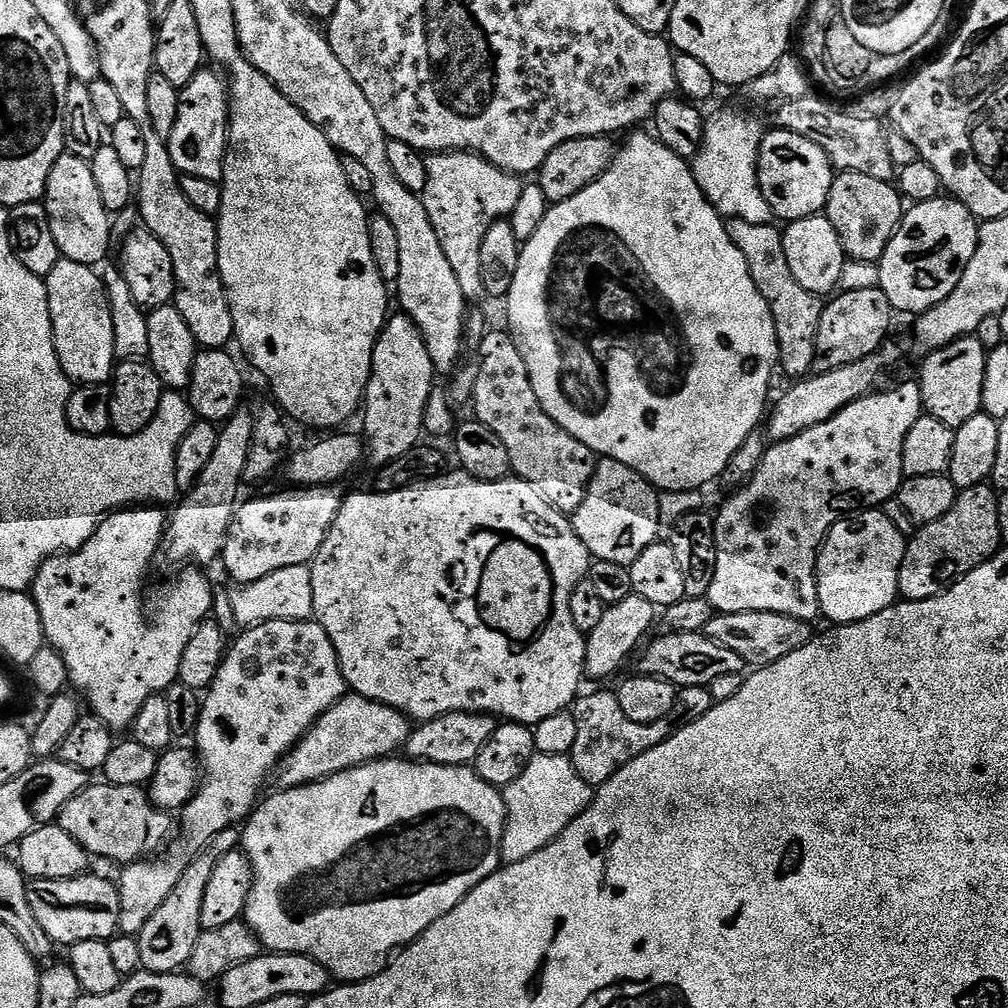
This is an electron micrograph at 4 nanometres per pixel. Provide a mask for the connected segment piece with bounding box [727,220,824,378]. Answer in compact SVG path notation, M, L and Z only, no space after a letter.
M728 220L728 233L742 250L746 262L750 266L750 274L766 302L770 306L770 314L774 318L774 330L778 338L778 368L781 373L803 378L813 371L816 363L816 339L818 338L818 322L822 318L824 304L821 297L810 290L802 290L790 274L790 262L786 262L784 237L781 229L772 224L755 224L742 220Z

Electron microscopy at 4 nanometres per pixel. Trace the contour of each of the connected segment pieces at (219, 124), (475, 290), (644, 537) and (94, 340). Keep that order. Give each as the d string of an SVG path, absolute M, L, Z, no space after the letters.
M202 70L185 88L180 89L178 118L166 143L177 172L219 184L224 178L224 159L228 153L230 84L219 71L208 71Z
M438 152L429 155L424 161L428 181L422 193L422 199L426 206L426 212L430 214L430 220L434 222L434 228L446 250L446 258L450 258L450 266L454 266L454 272L458 274L458 282L469 301L476 302L479 296L485 295L482 282L482 242L486 238L486 232L490 226L494 226L499 220L511 217L514 206L522 198L525 181L517 173L504 172L498 166L494 166L475 152Z
M604 458L597 463L582 506L571 513L570 519L589 557L631 566L642 550L657 543L656 535L661 535L659 505L657 489L645 476L622 462Z
M61 258L58 266L50 270L46 283L54 346L62 370L73 385L107 385L118 361L114 350L114 318L101 273L95 267Z

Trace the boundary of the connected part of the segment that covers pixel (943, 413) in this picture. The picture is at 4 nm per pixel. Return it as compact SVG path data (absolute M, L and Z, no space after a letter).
M975 335L964 336L944 348L929 351L924 369L918 377L924 399L924 412L938 418L938 422L953 430L970 422L970 418L981 415L984 406L984 383L988 373L988 353L989 349L984 348Z

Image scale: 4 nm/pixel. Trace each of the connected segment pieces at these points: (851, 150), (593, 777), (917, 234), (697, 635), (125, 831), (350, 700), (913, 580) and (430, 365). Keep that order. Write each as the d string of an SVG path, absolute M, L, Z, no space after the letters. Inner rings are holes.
M809 94L797 100L785 100L776 112L777 129L793 132L802 138L810 138L828 156L833 169L840 172L870 174L870 178L895 181L898 176L898 164L892 161L892 148L888 145L888 136L876 120L868 116L855 116L852 112L843 112L815 94Z
M615 691L592 692L589 696L581 695L571 705L572 716L578 722L578 735L570 753L572 764L587 784L599 786L605 784L618 770L622 770L634 758L654 750L677 731L675 719L659 720L643 724L634 722L618 706Z
M941 198L913 203L905 211L900 228L878 262L880 288L886 298L890 298L893 309L897 313L919 314L938 306L938 302L945 300L958 282L962 282L962 274L966 266L970 266L970 258L974 258L979 237L976 217L959 200Z
M665 631L648 649L645 647L643 671L650 676L660 676L680 688L690 686L710 686L714 678L722 674L743 673L746 665L744 659L734 650L726 650L703 632L669 632Z
M89 783L87 788L66 802L58 817L60 828L73 836L85 852L93 857L105 856L108 860L117 860L120 866L159 853L165 847L164 839L171 832L173 835L173 817L167 811L159 810L143 787L99 783Z
M345 695L330 711L322 714L319 722L284 757L278 768L281 785L284 788L299 788L302 784L315 784L359 764L391 757L407 745L412 729L409 717L398 709L364 696Z
M987 483L963 489L957 495L950 514L938 522L923 525L908 540L900 567L900 596L904 600L934 598L945 588L991 560L1002 547L1000 533L1000 496Z
M407 314L399 315L393 315L389 319L376 340L372 373L368 379L368 388L364 391L362 417L364 416L363 435L368 439L366 456L376 466L389 464L394 458L406 454L421 443L425 431L427 400L438 379L434 362L430 362L430 350L426 350L426 342L418 326Z

